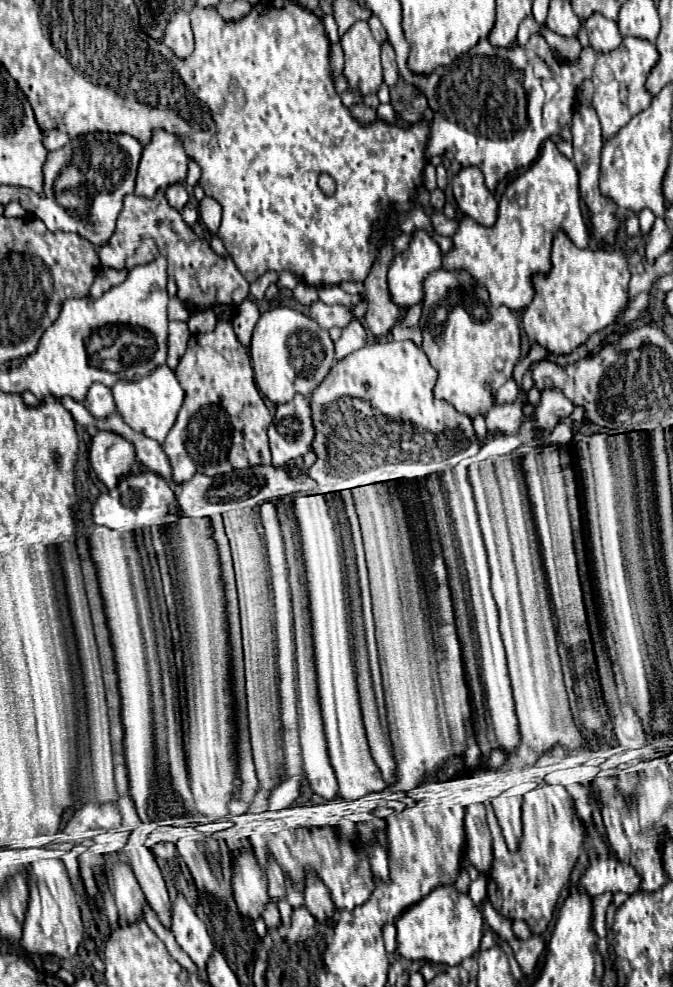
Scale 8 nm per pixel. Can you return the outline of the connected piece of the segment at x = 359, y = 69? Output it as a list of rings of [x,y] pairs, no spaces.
[[[356,21],[340,39],[344,49],[344,77],[350,89],[362,95],[378,93],[382,85],[380,65],[380,43],[370,33],[366,21]]]

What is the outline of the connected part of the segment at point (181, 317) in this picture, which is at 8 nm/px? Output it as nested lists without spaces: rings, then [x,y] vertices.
[[[174,297],[170,303],[168,303],[168,321],[188,321],[190,317],[190,309],[178,301],[178,297]]]

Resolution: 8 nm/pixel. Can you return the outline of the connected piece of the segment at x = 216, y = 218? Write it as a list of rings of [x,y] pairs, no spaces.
[[[204,197],[200,201],[200,209],[198,211],[200,211],[200,219],[208,227],[208,231],[216,233],[218,227],[220,227],[220,215],[222,215],[220,203],[216,203],[216,199],[212,199],[212,197]]]

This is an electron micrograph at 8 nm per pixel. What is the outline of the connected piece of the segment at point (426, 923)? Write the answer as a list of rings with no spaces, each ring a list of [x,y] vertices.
[[[440,885],[430,891],[420,903],[414,903],[396,917],[396,941],[400,957],[408,961],[432,961],[444,965],[458,965],[462,959],[478,951],[482,939],[482,913],[470,901],[468,895],[460,893],[454,885]]]

